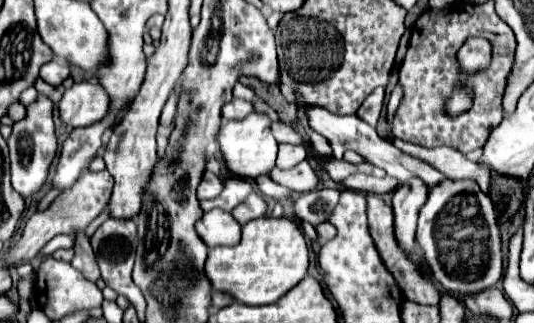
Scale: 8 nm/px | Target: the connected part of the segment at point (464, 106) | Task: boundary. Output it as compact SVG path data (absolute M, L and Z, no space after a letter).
M467 85L455 87L455 91L447 97L447 103L445 103L447 115L449 115L449 117L457 117L457 115L461 115L463 111L471 109L473 97L475 97L475 95L473 95L471 87L467 87Z

